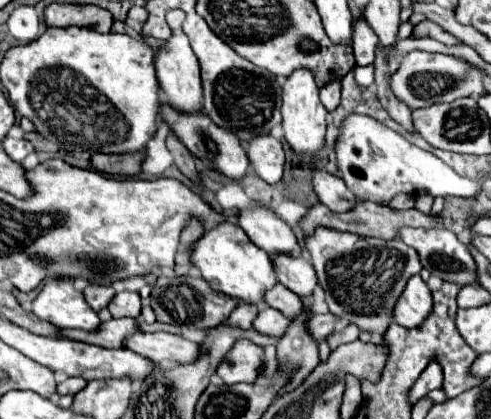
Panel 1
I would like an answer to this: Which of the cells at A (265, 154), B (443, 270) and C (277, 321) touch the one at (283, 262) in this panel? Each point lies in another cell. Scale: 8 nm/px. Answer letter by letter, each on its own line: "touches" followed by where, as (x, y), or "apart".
A: apart
B: apart
C: apart

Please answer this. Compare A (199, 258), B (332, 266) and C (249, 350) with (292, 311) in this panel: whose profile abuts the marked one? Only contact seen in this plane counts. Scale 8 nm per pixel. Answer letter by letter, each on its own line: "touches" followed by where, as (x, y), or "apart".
A: touches (267, 291)
B: apart
C: apart

